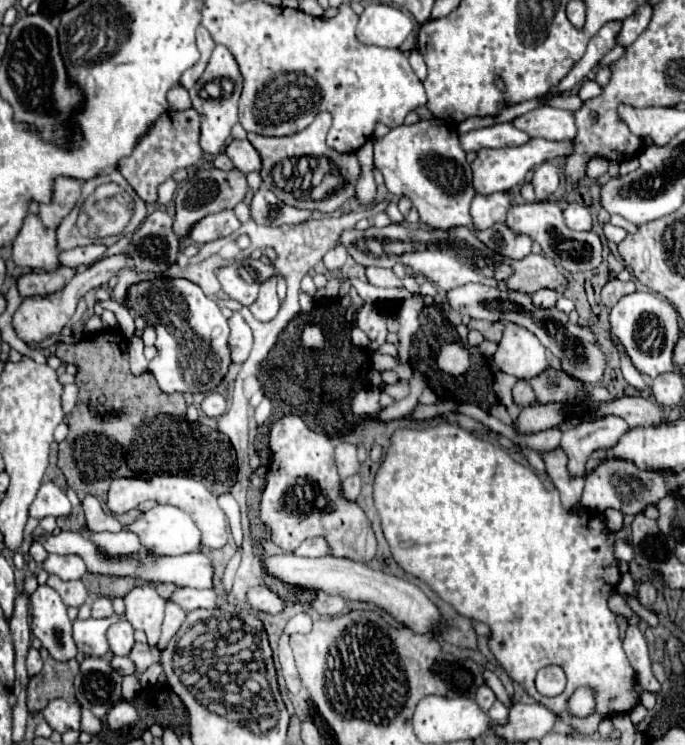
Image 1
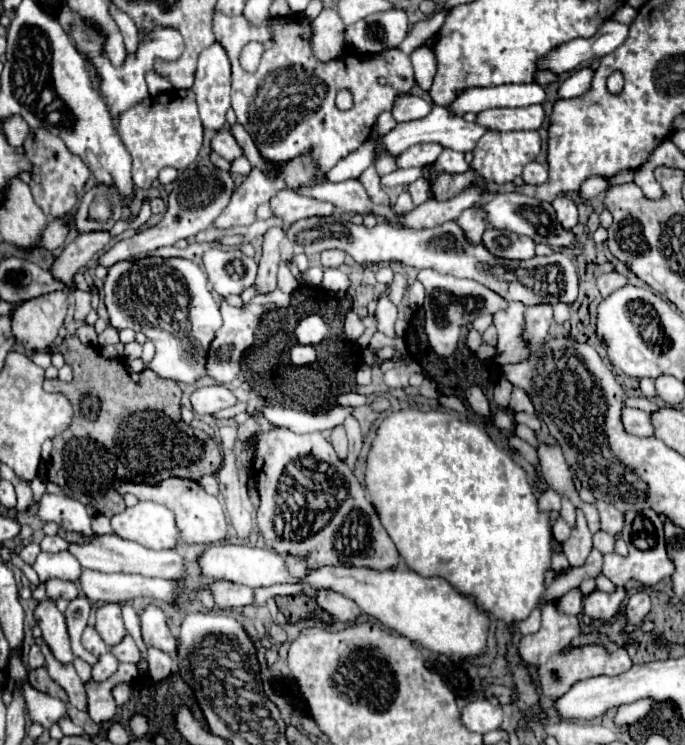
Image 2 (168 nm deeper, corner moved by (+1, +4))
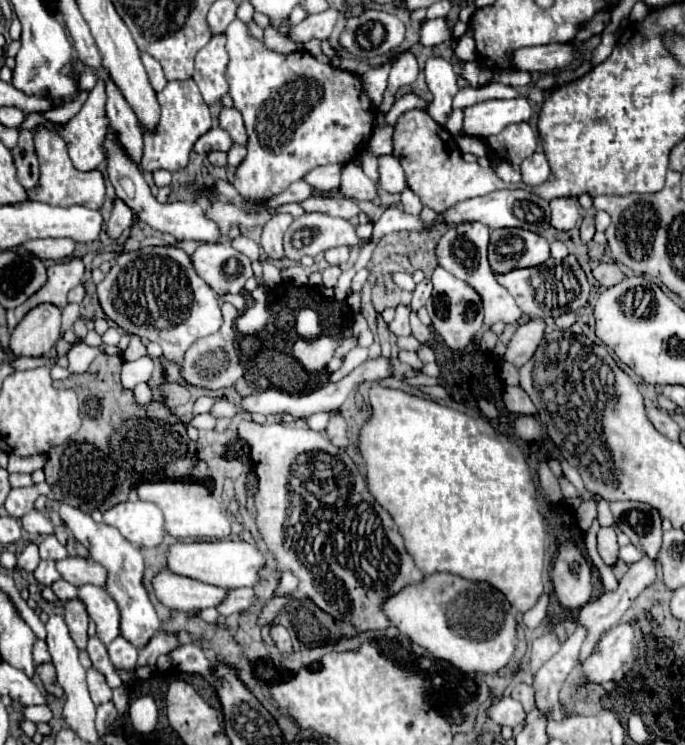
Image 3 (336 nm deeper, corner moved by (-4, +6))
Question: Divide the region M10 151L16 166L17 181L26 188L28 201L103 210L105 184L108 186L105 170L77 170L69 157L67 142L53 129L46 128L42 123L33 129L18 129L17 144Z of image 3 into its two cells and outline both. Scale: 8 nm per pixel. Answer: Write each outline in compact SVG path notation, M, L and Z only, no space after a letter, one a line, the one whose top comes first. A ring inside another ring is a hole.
M40 123L32 129L35 153L39 161L39 180L37 186L26 190L28 201L44 202L51 206L80 205L90 209L103 210L105 184L108 186L105 170L77 170L69 157L68 144L60 134Z
M18 129L17 144L10 151L16 166L17 181L26 190L35 188L39 180L39 161L32 129Z

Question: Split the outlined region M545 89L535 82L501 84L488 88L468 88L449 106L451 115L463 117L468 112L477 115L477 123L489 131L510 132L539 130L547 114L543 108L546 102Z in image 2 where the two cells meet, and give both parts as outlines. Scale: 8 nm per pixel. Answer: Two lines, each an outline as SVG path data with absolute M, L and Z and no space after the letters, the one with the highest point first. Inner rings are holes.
M535 82L531 83L510 83L501 84L500 86L493 86L488 88L468 88L466 92L458 96L449 106L451 115L463 117L468 112L477 115L484 110L492 108L520 108L525 106L532 106L534 104L543 105L546 102L545 89Z
M543 105L520 108L492 108L477 114L477 123L489 131L510 132L539 130L547 114Z

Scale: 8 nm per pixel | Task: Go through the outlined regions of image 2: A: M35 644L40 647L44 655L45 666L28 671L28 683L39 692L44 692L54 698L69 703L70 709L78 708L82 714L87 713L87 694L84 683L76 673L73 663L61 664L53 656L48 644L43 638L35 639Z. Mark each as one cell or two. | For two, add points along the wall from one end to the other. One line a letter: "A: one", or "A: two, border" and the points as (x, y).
A: two, border (45, 666), (47, 673), (65, 692), (69, 702)

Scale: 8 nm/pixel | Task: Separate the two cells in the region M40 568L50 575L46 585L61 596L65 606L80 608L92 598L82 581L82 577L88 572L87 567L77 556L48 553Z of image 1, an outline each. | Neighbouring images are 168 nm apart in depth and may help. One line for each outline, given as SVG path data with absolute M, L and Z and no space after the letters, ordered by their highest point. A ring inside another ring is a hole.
M48 553L47 559L40 566L47 574L59 576L61 580L79 580L88 572L82 559L75 555Z
M50 575L46 585L61 596L61 600L67 607L80 608L85 601L92 598L89 591L85 589L82 579L65 581L59 576Z

